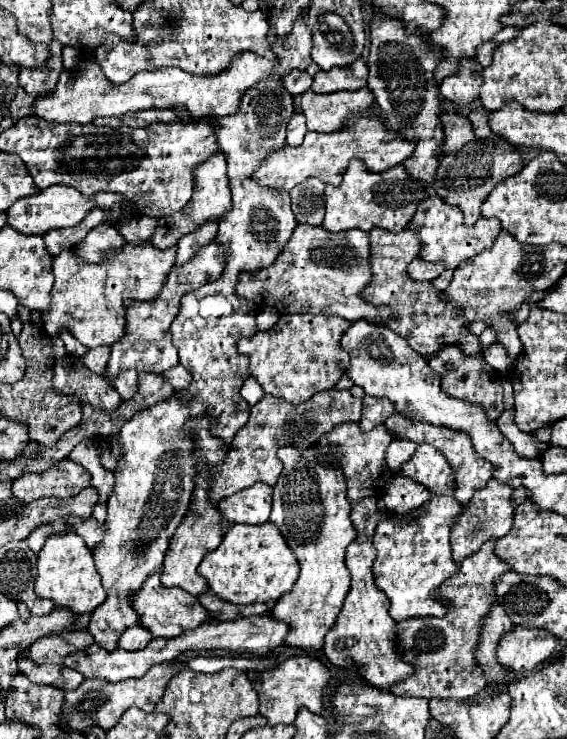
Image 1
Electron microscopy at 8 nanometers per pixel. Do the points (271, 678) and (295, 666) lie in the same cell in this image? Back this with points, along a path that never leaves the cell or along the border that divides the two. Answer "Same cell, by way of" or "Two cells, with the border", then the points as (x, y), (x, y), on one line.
Same cell, by way of (284, 677)

